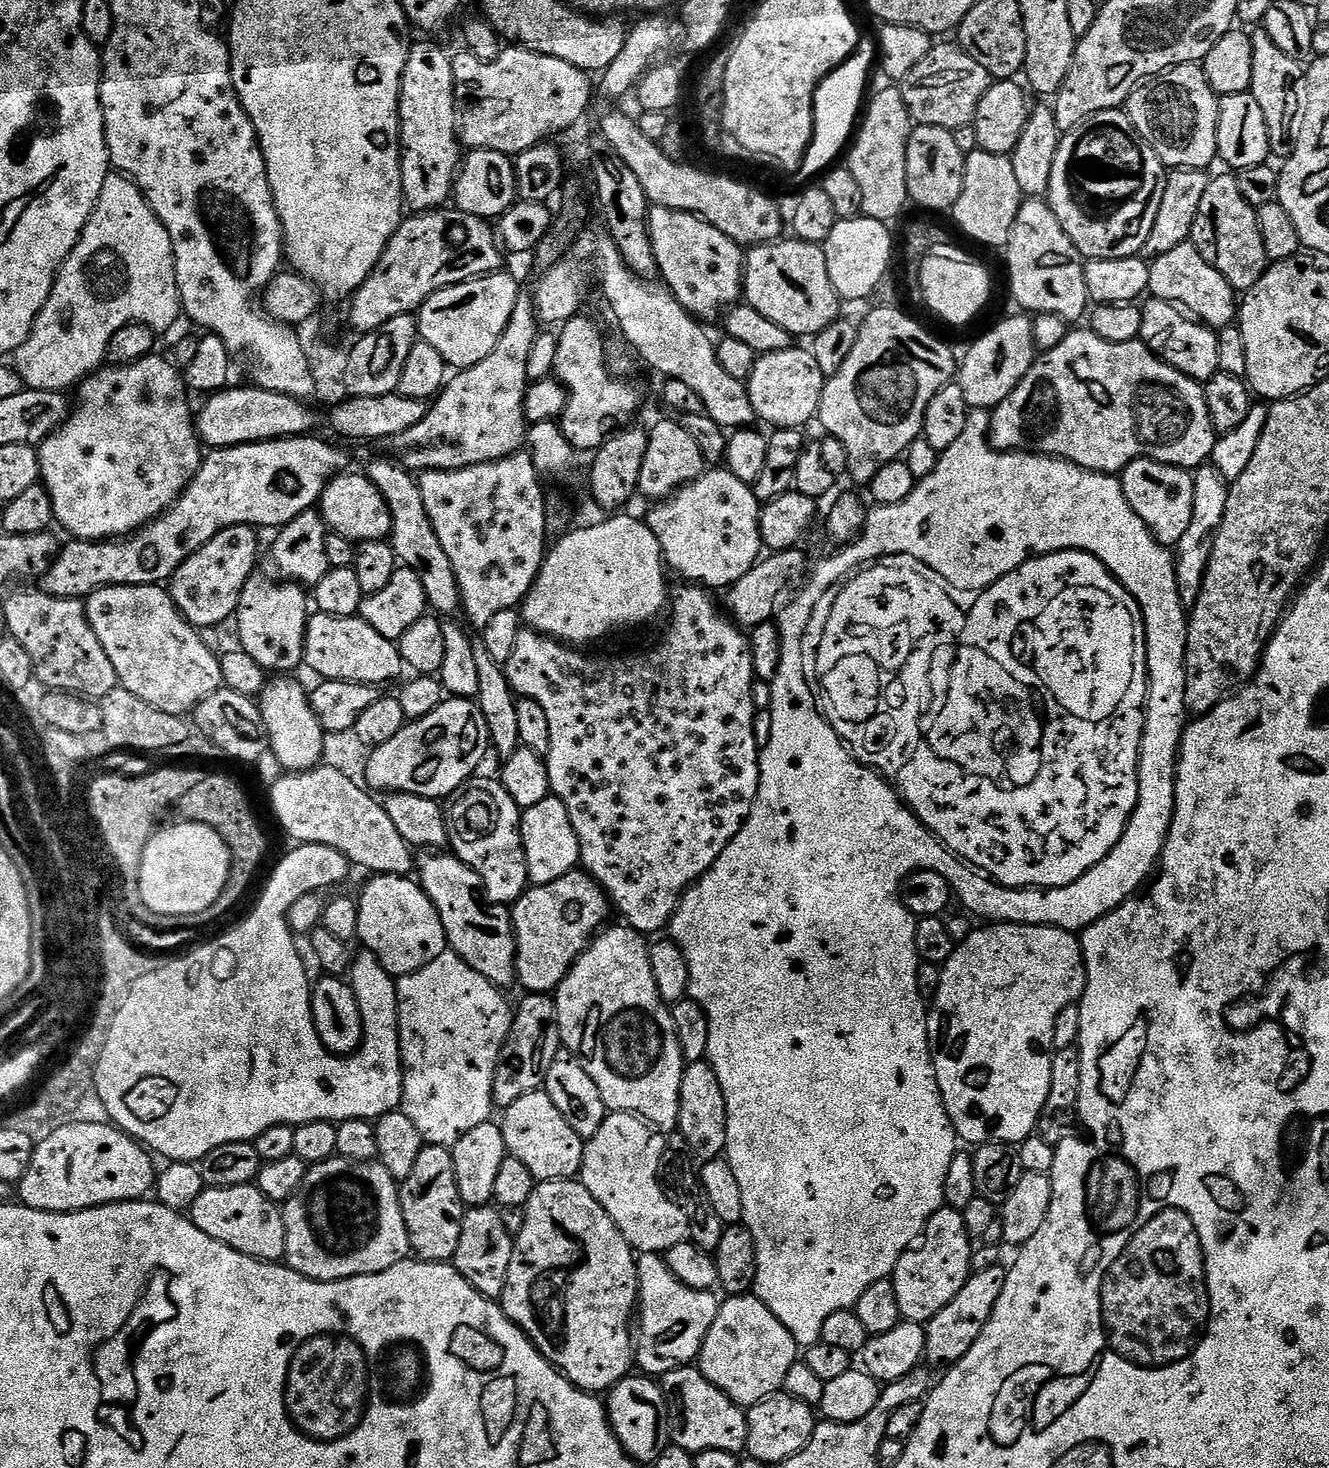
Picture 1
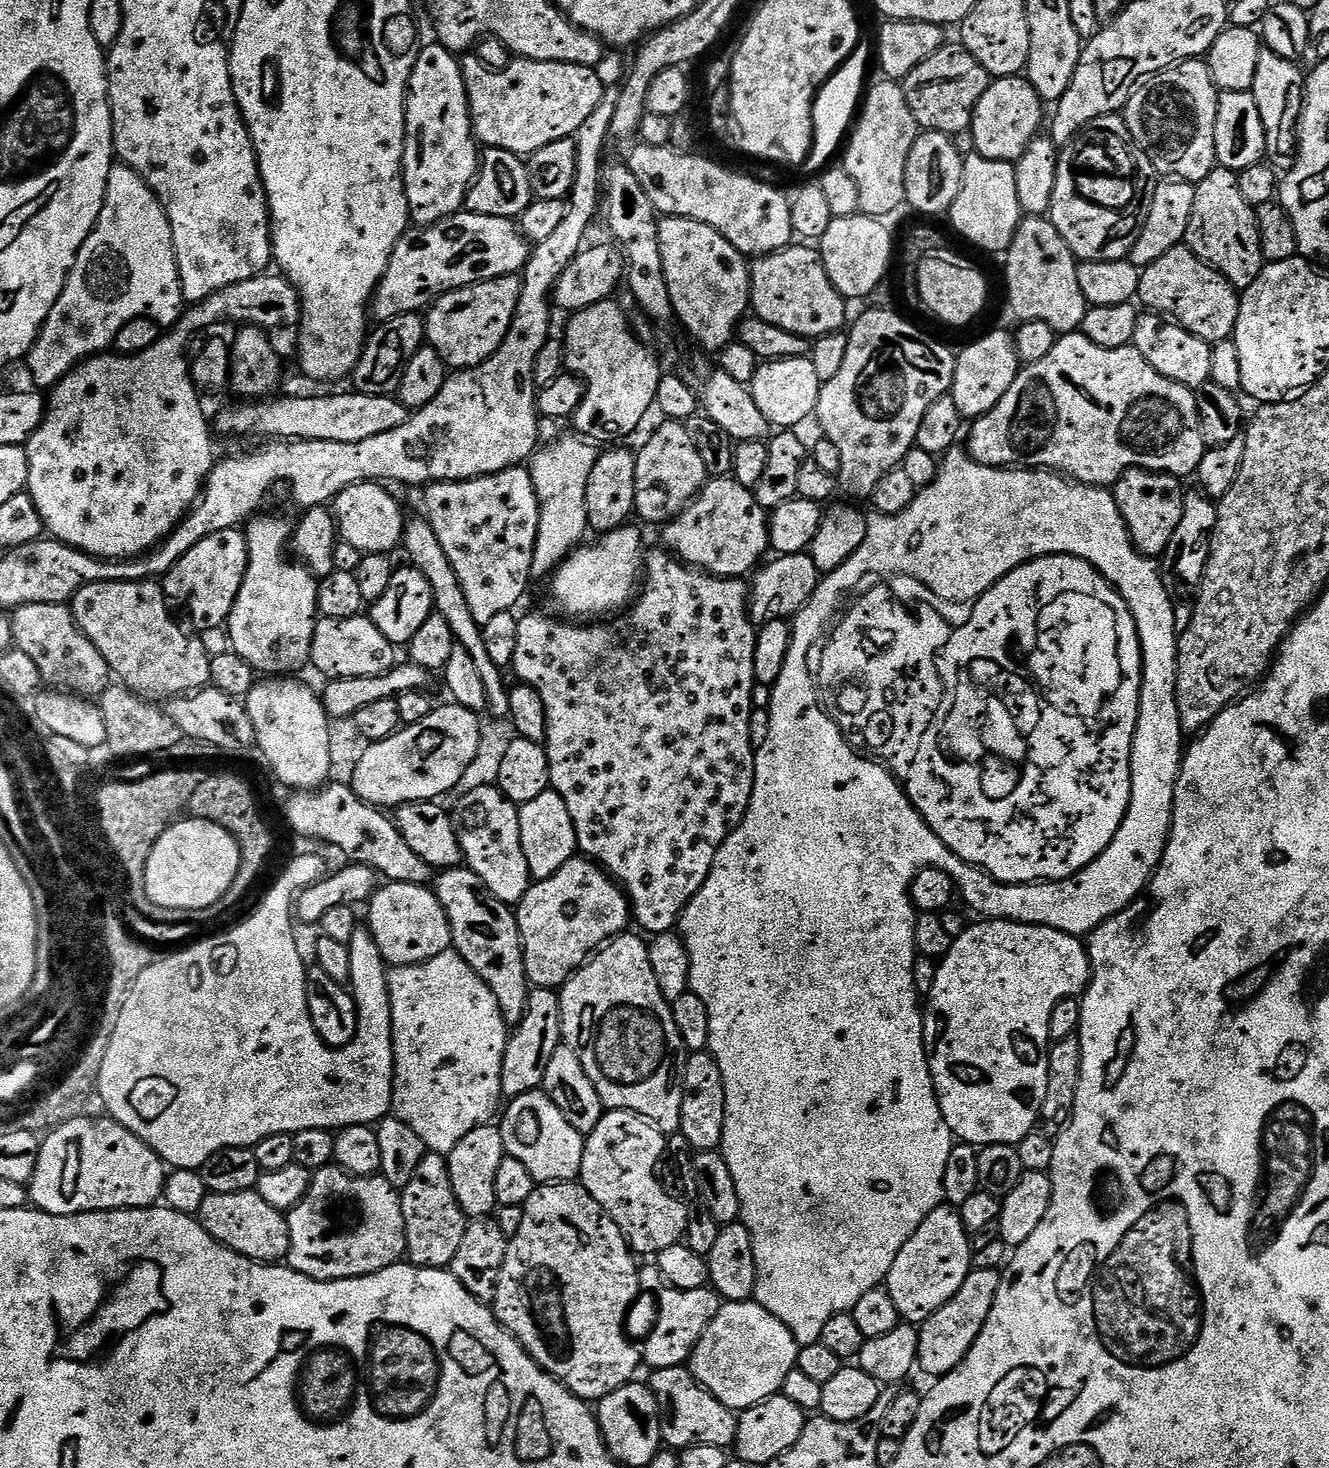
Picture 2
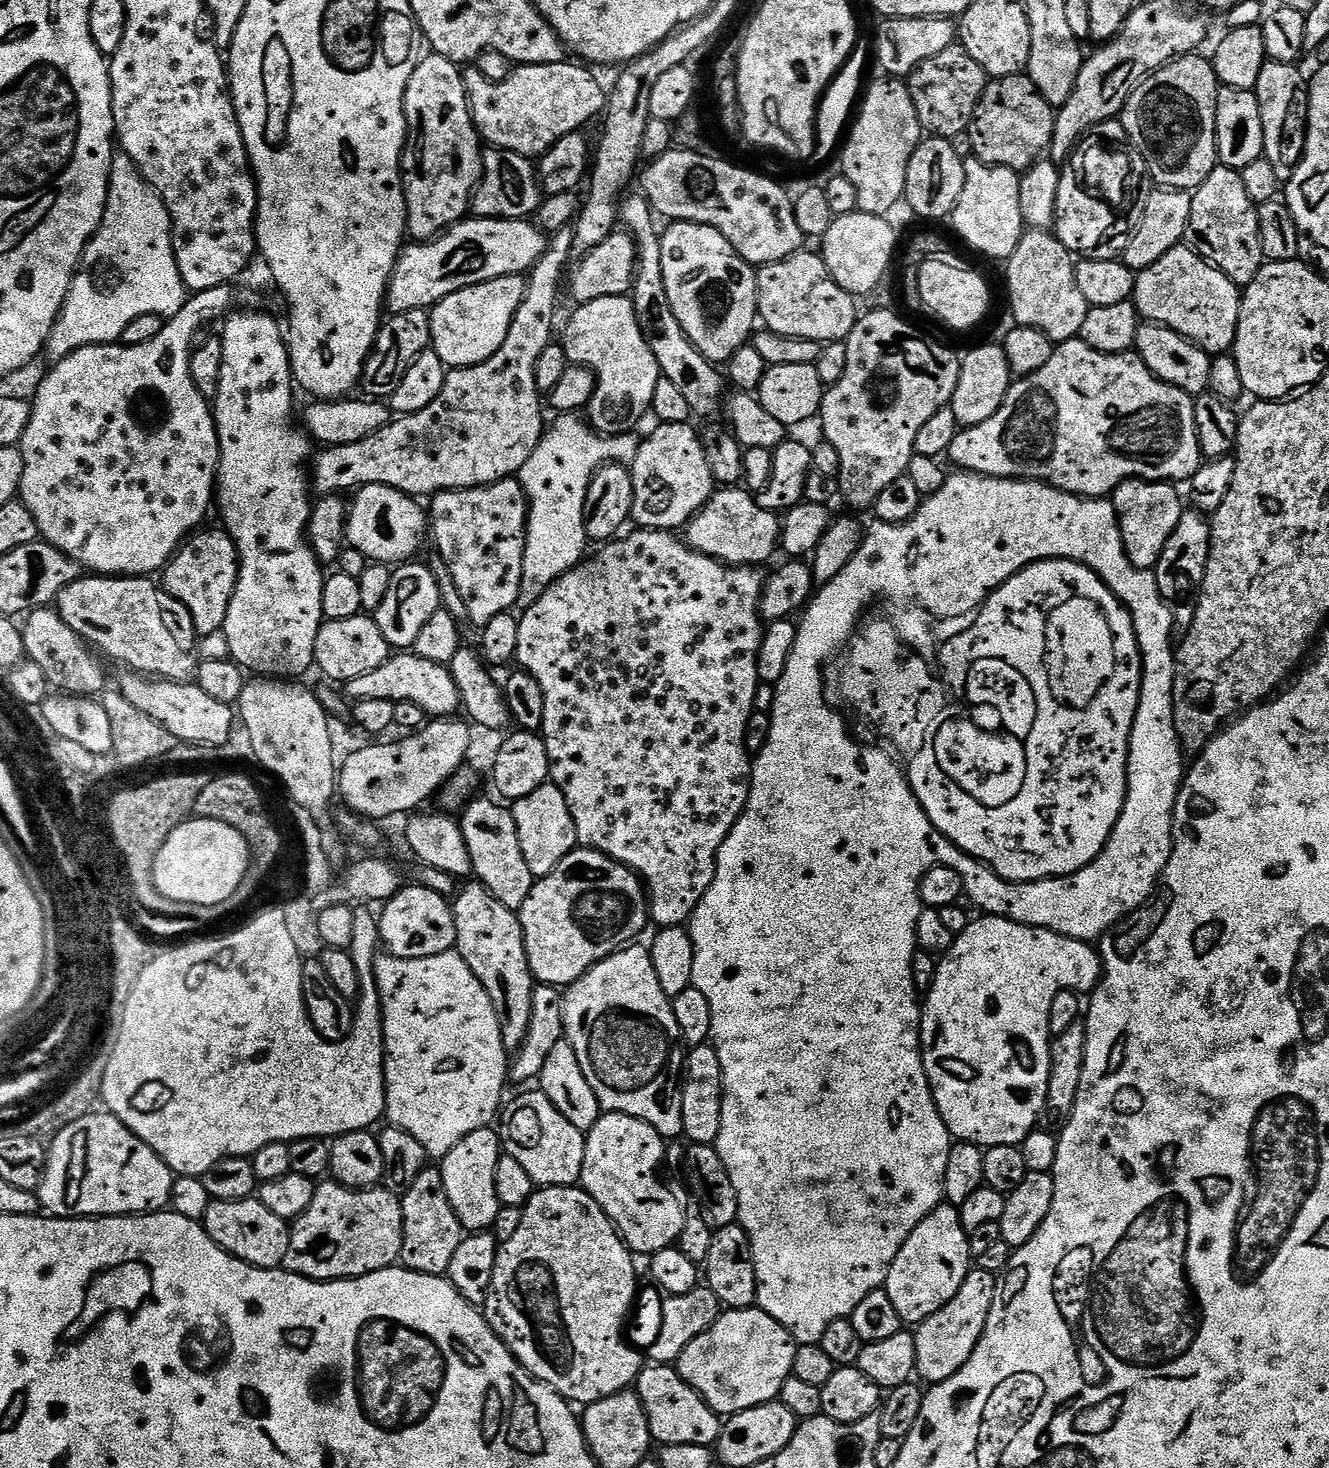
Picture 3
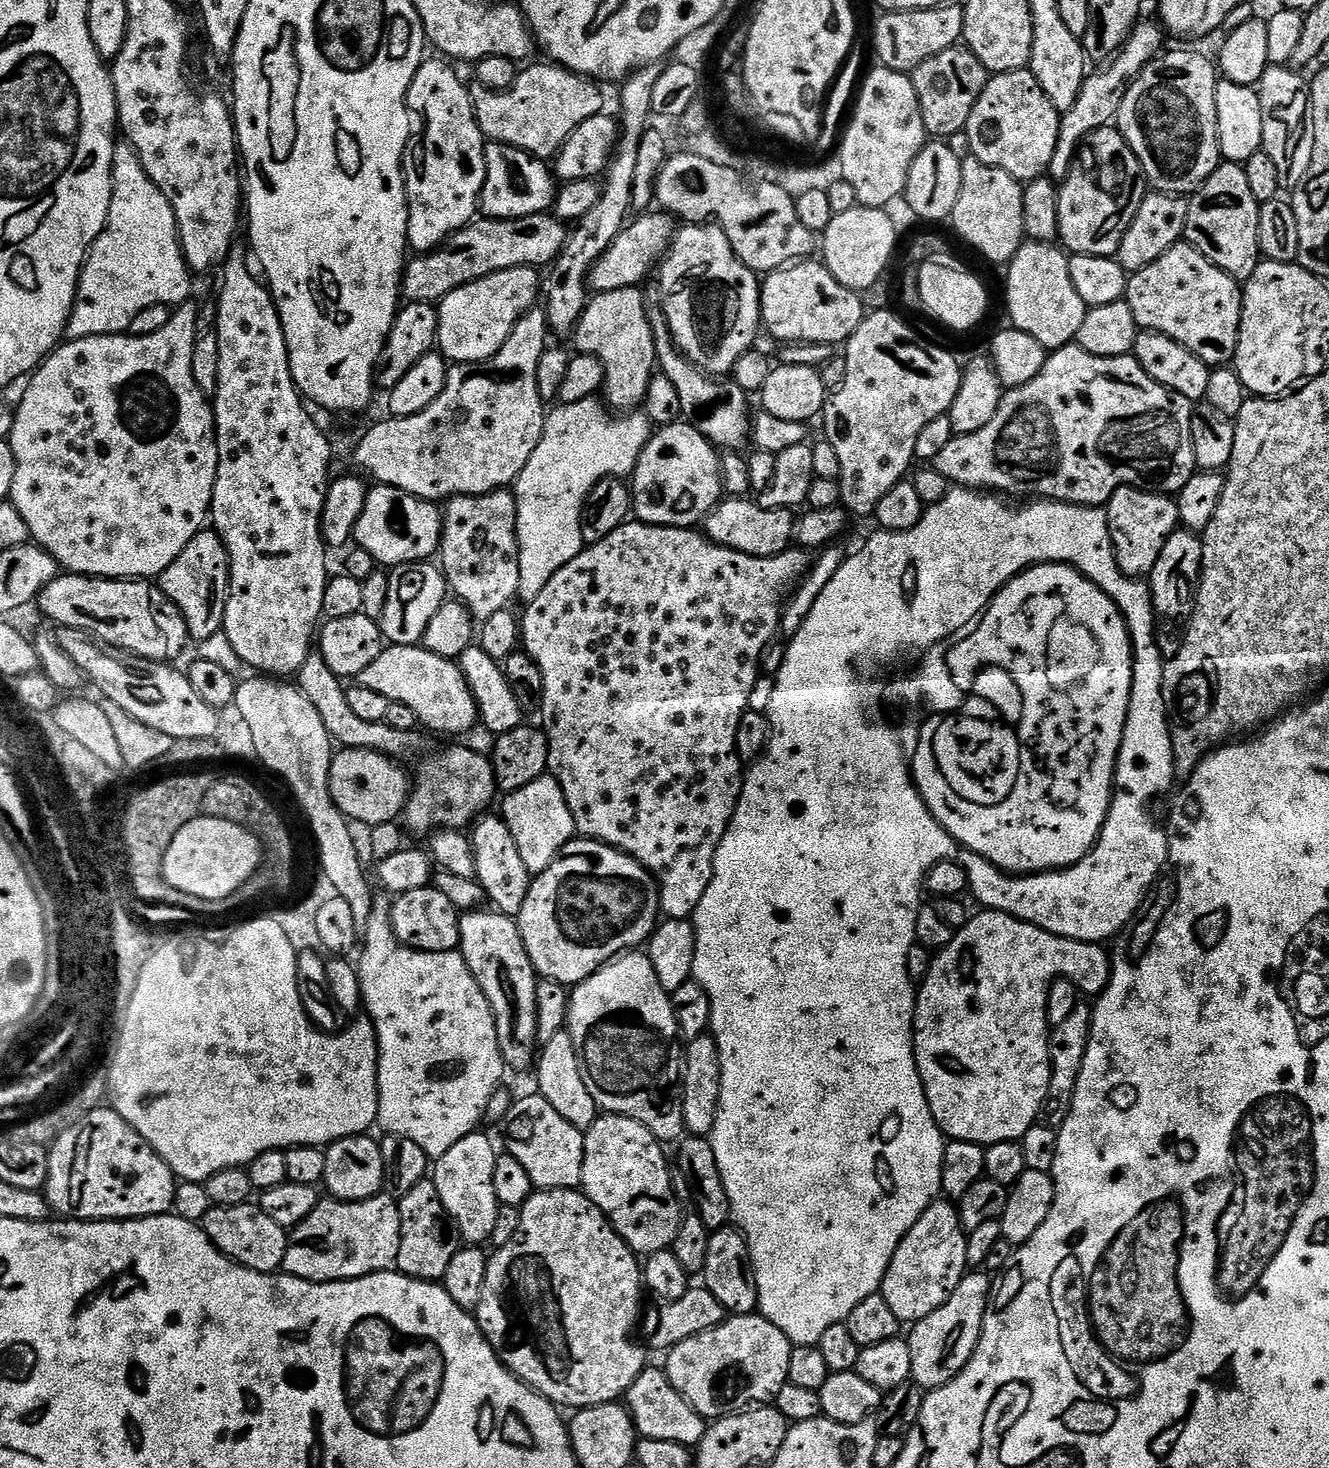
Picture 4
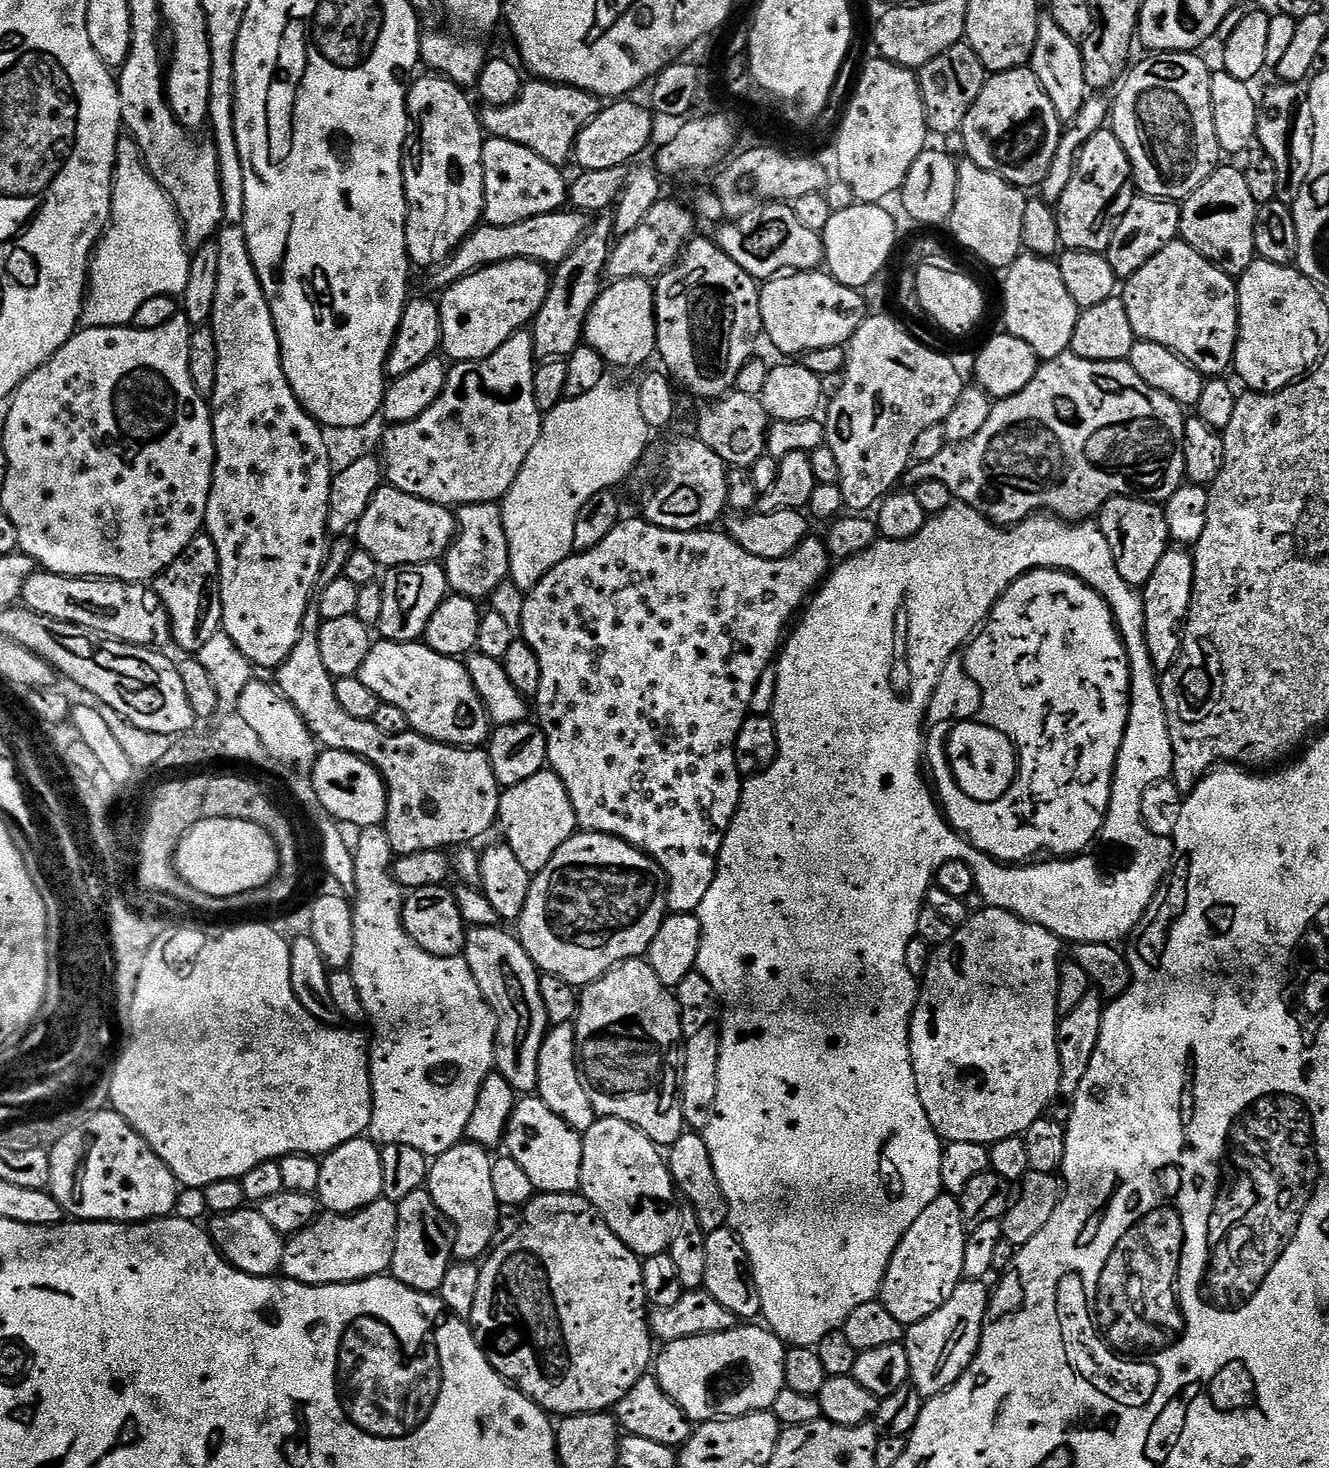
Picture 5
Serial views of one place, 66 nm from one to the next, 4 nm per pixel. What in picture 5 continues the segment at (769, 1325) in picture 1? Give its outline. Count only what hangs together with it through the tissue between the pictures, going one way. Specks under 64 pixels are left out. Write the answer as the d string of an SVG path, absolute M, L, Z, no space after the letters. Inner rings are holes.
M737 1326L705 1336L691 1336L681 1340L669 1340L659 1349L654 1360L654 1375L666 1394L686 1413L689 1420L703 1422L729 1416L744 1416L748 1412L767 1412L774 1398L786 1387L788 1348L775 1332L756 1326Z

